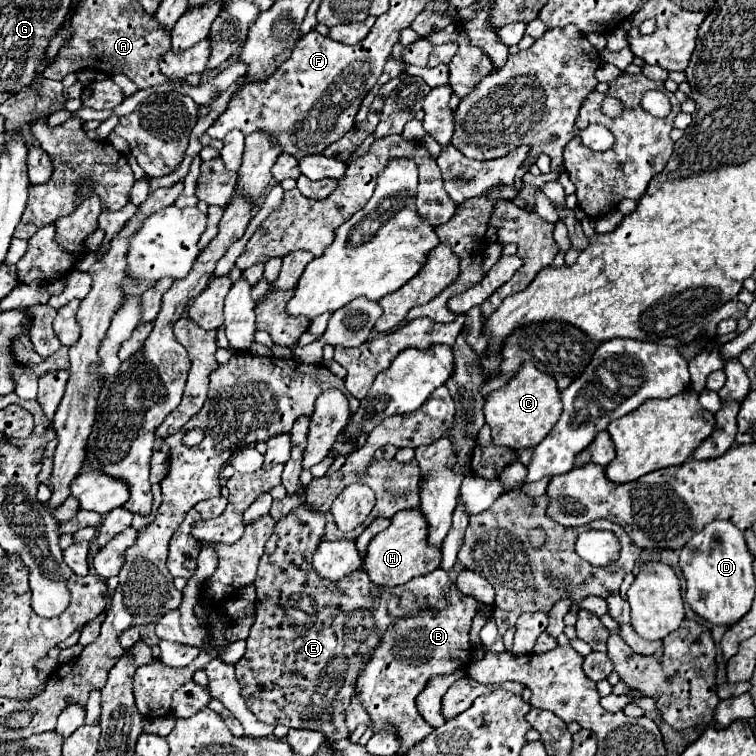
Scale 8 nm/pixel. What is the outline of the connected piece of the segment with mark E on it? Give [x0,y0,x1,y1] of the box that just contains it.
[235,504,449,740]

